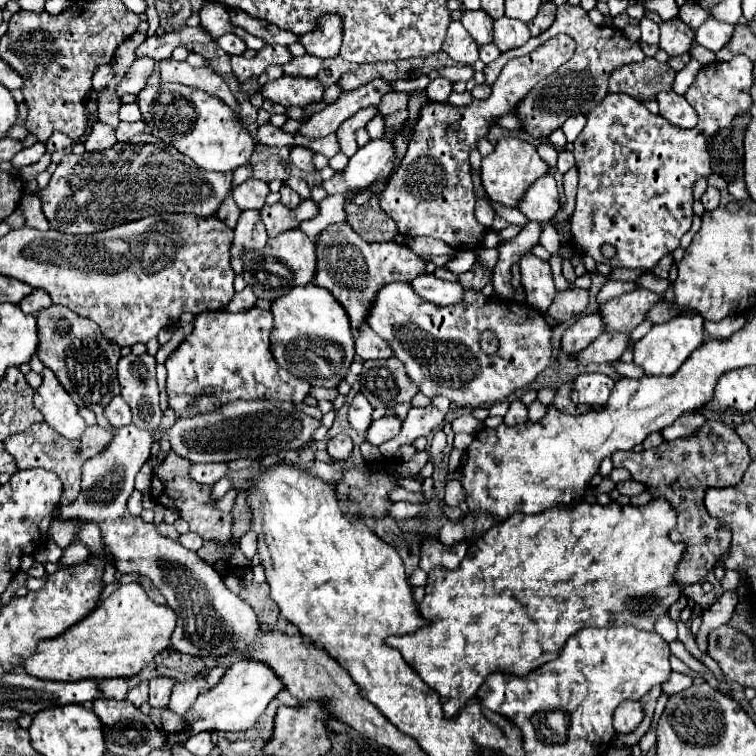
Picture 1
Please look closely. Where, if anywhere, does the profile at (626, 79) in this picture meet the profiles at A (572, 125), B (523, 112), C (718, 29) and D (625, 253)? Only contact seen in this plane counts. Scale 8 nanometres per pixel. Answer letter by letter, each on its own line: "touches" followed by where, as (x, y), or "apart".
A: apart
B: touches (618, 67)
C: apart
D: touches (628, 96)

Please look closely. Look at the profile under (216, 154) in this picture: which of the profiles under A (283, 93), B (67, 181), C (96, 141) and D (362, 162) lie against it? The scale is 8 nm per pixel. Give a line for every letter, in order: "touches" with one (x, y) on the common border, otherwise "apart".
A: apart
B: touches (186, 155)
C: apart
D: apart

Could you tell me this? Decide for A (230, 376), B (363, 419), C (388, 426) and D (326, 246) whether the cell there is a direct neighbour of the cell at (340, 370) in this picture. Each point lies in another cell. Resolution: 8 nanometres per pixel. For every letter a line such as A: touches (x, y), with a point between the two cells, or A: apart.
A: touches (276, 360)
B: apart
C: apart
D: touches (339, 304)

